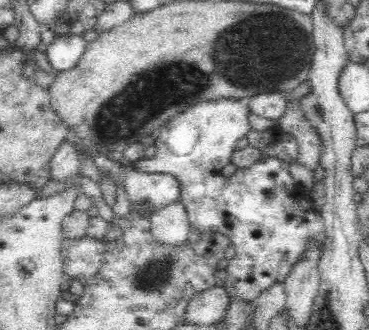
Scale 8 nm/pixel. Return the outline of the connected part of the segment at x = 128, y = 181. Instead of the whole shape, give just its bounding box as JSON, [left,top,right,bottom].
[92,152,180,210]

